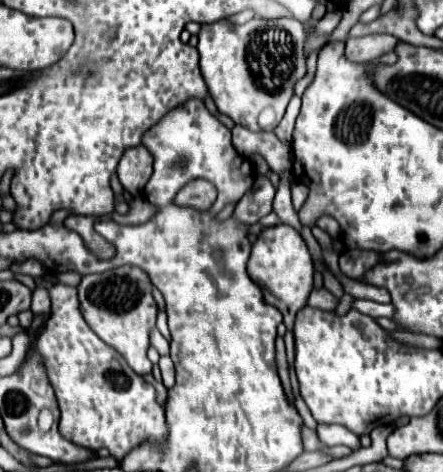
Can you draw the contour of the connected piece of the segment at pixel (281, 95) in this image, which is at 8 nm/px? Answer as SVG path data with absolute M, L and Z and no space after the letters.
M229 19L201 25L199 55L201 75L217 109L237 125L251 131L273 131L293 97L295 83L307 73L305 43L309 33L293 19L251 19L245 25L233 25Z

